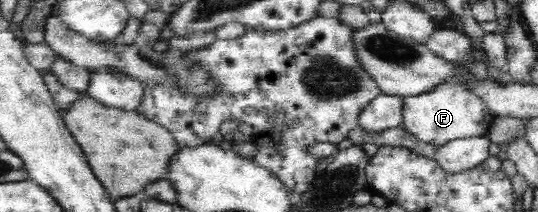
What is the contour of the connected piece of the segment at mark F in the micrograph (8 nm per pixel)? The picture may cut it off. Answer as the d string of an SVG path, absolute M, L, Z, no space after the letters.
M441 84L436 89L403 100L403 126L421 142L441 146L455 138L487 135L494 116L483 102L456 84Z

